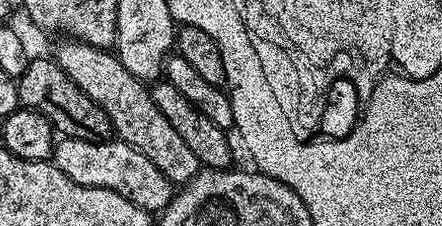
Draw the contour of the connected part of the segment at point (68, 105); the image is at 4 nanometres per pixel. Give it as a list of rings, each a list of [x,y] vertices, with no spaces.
[[[31,57],[28,68],[24,68],[16,81],[21,105],[43,114],[59,135],[89,142],[108,142],[115,137],[114,125],[112,120],[108,120],[108,112],[104,112],[104,108],[100,108],[92,96],[80,92],[78,85],[59,68],[53,57]]]

